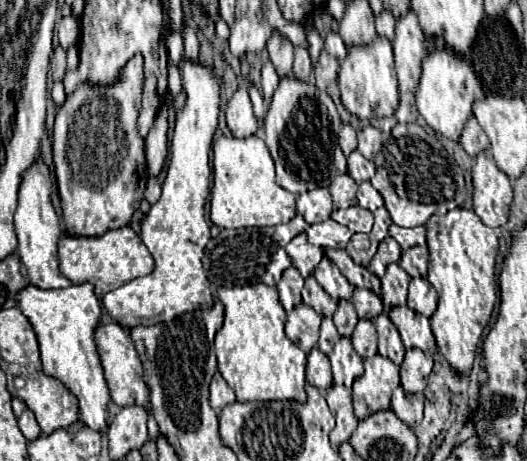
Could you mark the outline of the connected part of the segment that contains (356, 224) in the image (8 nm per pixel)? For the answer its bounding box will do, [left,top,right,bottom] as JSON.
[331,205,373,234]

